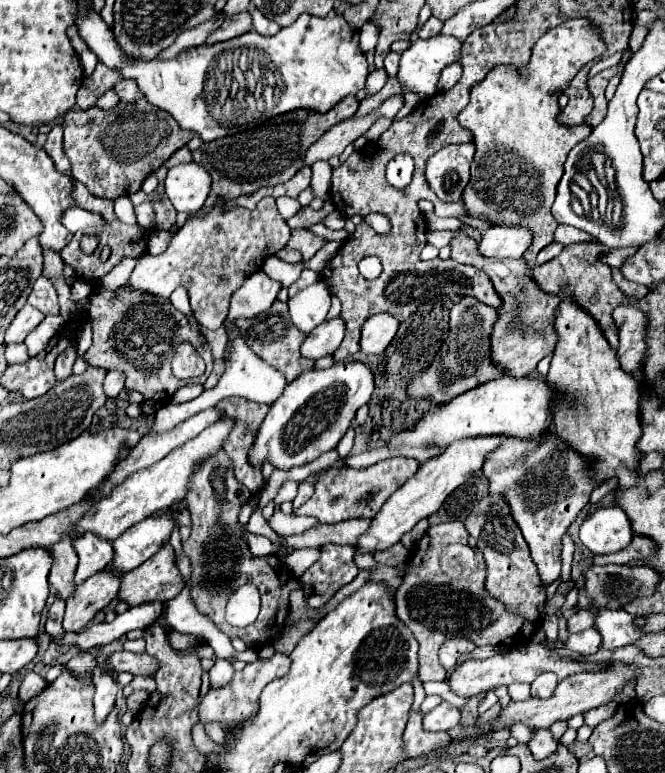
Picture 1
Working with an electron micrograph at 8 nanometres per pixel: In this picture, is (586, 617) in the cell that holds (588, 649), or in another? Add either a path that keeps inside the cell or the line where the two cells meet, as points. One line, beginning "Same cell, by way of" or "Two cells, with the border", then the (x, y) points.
Two cells, with the border (571, 634), (576, 634), (585, 631), (586, 629), (595, 628)

